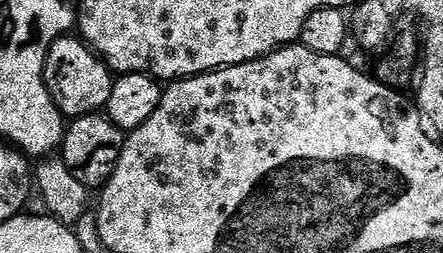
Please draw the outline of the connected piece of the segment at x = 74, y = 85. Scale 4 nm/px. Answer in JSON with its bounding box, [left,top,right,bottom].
[44,36,114,119]

